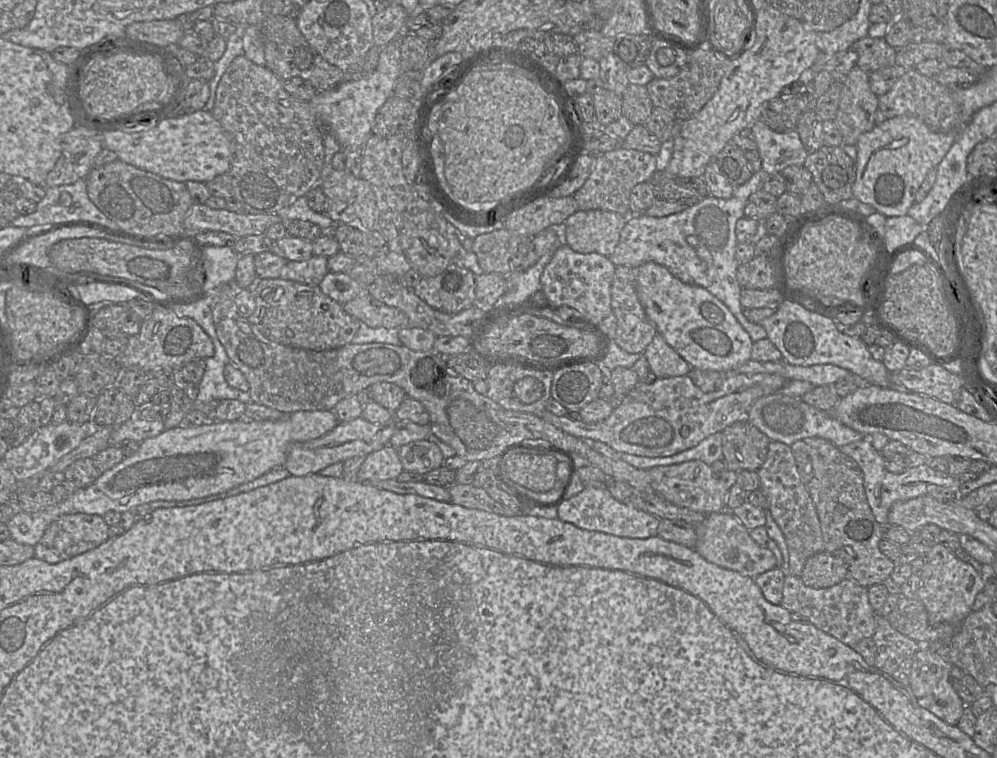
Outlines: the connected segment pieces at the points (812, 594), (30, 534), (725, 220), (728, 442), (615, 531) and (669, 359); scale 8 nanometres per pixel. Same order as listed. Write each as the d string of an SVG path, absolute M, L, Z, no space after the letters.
M787 574L784 579L783 598L780 605L849 647L853 647L864 638L871 638L875 632L876 612L869 603L867 588L848 577L828 588L812 588L805 585L799 576Z
M298 411L271 421L245 418L235 421L209 420L199 426L177 426L164 430L158 436L141 442L139 450L134 455L124 458L113 468L102 473L90 486L77 489L66 500L37 513L17 512L6 524L10 531L10 539L20 544L35 546L50 524L67 514L86 513L103 516L111 511L123 513L156 500L186 501L222 494L269 471L282 468L292 445L319 438L333 430L339 422L334 411Z
M761 169L742 185L734 187L729 199L720 199L707 195L687 209L664 217L645 214L629 215L623 227L619 242L608 256L615 265L639 267L647 262L655 262L667 268L682 282L701 286L721 300L733 313L752 341L765 339L766 330L760 324L749 321L740 302L741 286L737 281L739 263L736 260L735 233L736 222L744 217L744 209L751 194L760 189L760 183L766 176Z
M739 421L722 432L722 460L727 469L758 471L764 464L771 440L748 421Z
M585 487L577 495L556 504L558 518L578 528L623 538L649 538L657 535L660 519L615 499L605 488Z
M660 333L654 336L643 355L649 363L652 375L656 378L688 375L692 368Z

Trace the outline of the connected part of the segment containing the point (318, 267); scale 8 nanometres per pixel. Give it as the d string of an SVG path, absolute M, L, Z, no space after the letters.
M313 255L308 260L288 261L280 278L307 285L319 285L329 272L327 261L327 257L318 255Z

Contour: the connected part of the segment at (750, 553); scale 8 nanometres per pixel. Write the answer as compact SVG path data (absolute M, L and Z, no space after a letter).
M729 510L707 514L695 530L697 541L694 549L715 565L751 578L777 567L774 554L767 547L758 545L749 530Z

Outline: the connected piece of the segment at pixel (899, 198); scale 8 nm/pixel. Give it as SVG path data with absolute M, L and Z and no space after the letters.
M899 115L875 125L870 131L861 134L857 141L858 160L853 184L854 197L873 206L886 217L906 215L914 204L916 193L927 173L940 164L957 139L958 132L933 131L921 118L914 115Z

